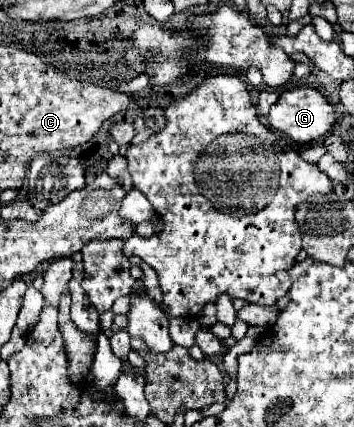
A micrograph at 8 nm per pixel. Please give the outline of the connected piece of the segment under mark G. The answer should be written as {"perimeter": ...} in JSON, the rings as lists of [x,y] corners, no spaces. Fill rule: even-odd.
{"perimeter":[[[302,87],[302,89],[282,93],[280,99],[272,105],[272,109],[268,113],[268,121],[270,121],[272,129],[286,133],[292,141],[296,141],[300,145],[308,145],[332,131],[332,127],[336,125],[336,113],[334,113],[332,105],[316,89]]]}

